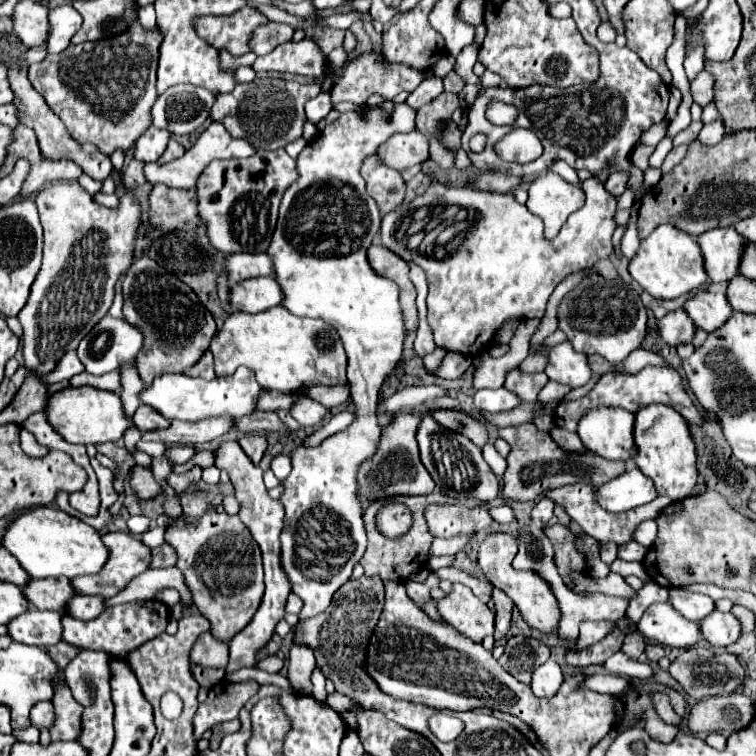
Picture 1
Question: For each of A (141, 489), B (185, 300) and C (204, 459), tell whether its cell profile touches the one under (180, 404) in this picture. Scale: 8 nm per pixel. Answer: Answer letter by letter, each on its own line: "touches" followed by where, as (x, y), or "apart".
A: apart
B: touches (167, 373)
C: apart

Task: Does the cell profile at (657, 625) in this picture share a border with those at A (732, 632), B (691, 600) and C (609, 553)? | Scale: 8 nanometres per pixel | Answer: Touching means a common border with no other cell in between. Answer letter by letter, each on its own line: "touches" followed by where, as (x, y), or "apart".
A: touches (700, 631)
B: touches (682, 614)
C: apart

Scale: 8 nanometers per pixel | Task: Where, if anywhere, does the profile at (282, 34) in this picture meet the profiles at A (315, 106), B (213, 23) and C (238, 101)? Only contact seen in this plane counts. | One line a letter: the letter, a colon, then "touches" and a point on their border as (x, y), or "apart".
A: apart
B: touches (254, 31)
C: apart

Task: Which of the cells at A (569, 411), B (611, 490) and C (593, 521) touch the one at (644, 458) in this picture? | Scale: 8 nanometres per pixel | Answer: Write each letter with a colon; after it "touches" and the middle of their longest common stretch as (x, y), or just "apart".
A: touches (667, 406)
B: touches (647, 476)
C: touches (666, 497)

